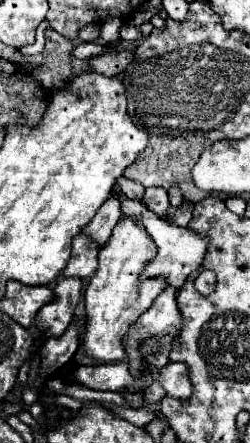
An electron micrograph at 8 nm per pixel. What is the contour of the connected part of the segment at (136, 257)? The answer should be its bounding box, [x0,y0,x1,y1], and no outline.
[84,215,166,363]

